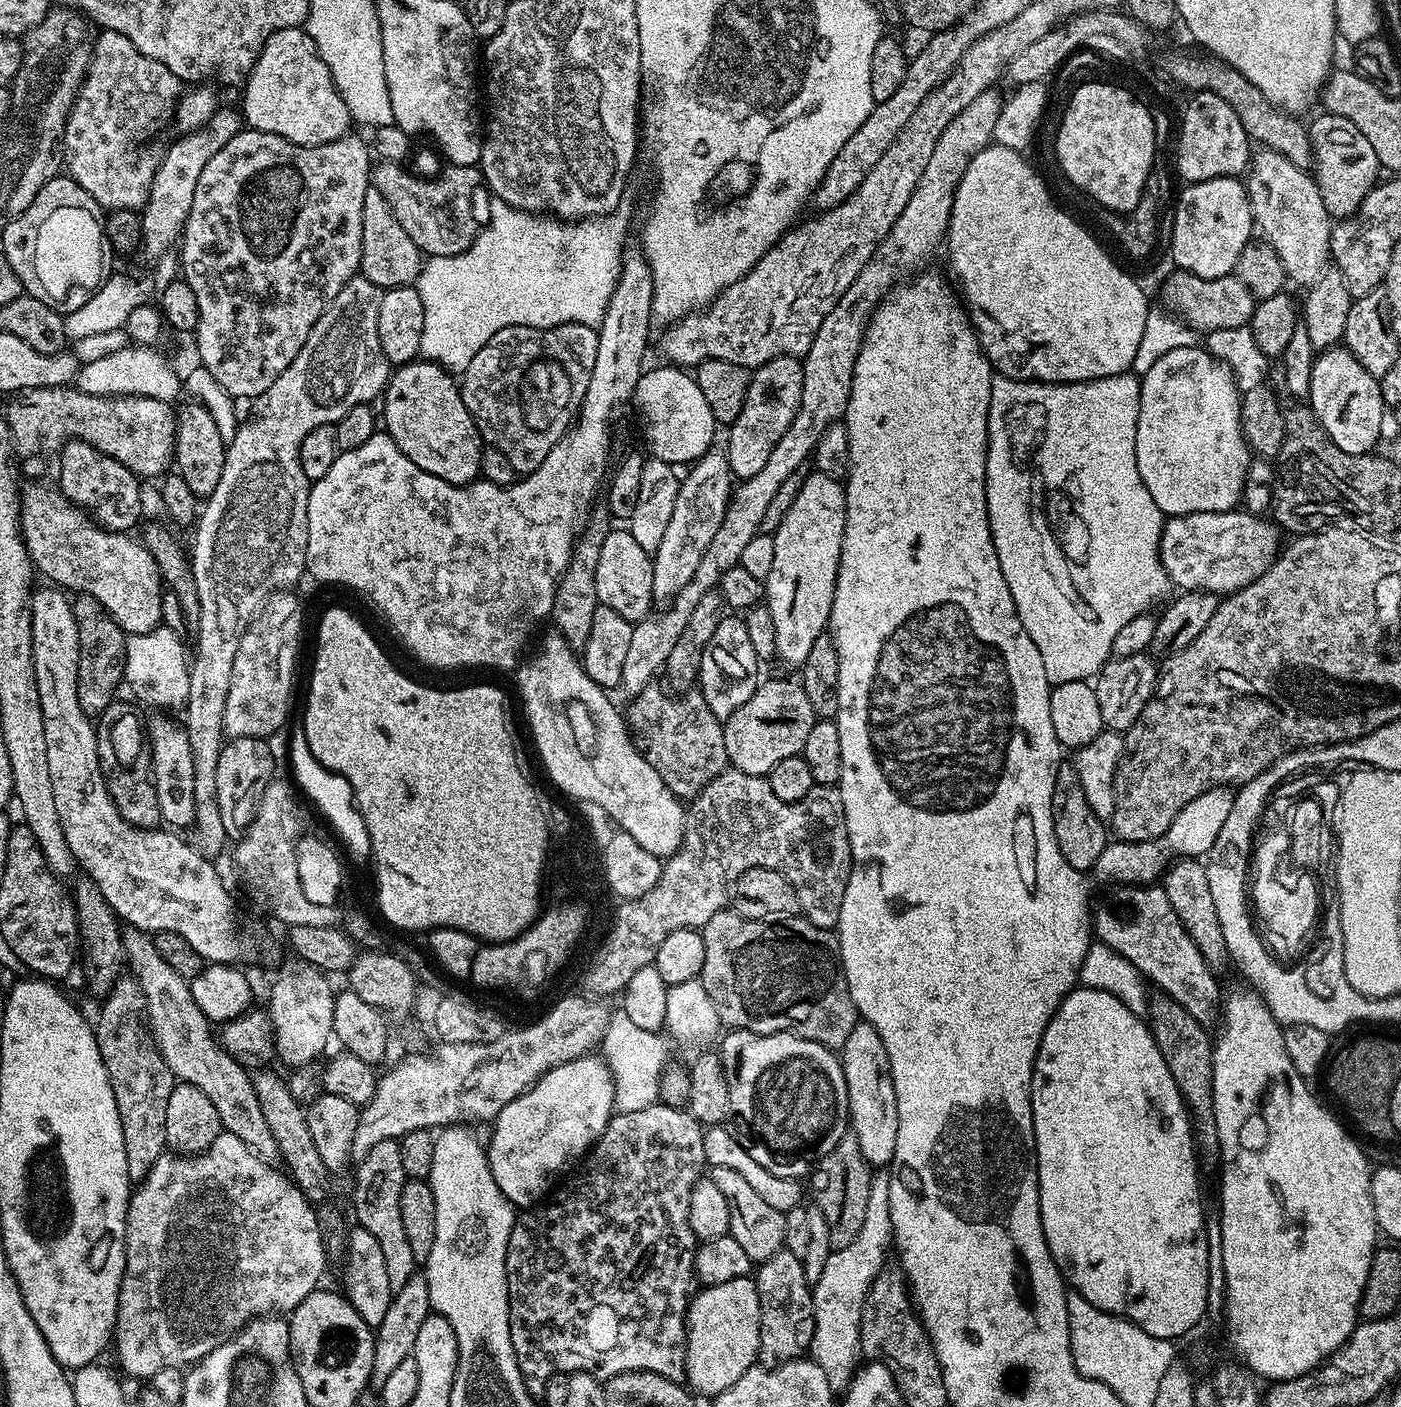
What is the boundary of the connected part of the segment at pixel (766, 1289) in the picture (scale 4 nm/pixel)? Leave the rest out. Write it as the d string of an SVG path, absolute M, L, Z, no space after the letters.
M787 1250L775 1252L755 1269L754 1279L760 1299L760 1341L757 1361L765 1368L777 1368L791 1360L801 1359L811 1349L814 1338L812 1289L804 1273L804 1261L794 1258L794 1254L790 1254Z

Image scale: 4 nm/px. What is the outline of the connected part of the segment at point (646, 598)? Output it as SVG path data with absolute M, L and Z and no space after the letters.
M613 527L606 534L602 542L602 550L598 550L598 570L594 574L594 586L596 587L596 599L601 604L610 606L622 618L633 622L639 622L653 611L654 601L654 566L653 557L634 538L631 530L624 532L620 528Z

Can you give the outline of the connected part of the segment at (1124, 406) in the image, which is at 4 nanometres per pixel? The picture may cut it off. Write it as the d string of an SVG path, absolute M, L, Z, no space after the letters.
M1131 371L1119 372L1116 376L1107 376L1097 380L1085 380L1083 384L1041 384L1039 380L1015 380L1009 376L993 375L990 386L990 410L988 411L988 457L986 458L986 510L988 511L988 521L990 522L990 534L994 542L994 550L998 554L998 566L1002 566L1002 578L1006 578L1006 586L1010 586L1010 594L1014 598L1014 606L1018 610L1018 618L1030 634L1034 646L1038 646L1038 654L1042 654L1042 667L1046 670L1046 678L1049 685L1055 686L1062 682L1074 682L1075 680L1091 681L1100 675L1104 665L1108 663L1112 656L1112 643L1114 637L1118 635L1118 630L1126 626L1126 622L1134 622L1134 618L1145 615L1149 611L1151 604L1156 604L1170 589L1170 581L1167 570L1160 563L1160 533L1164 528L1166 517L1158 510L1158 502L1150 498L1150 494L1144 485L1142 474L1138 474L1138 462L1136 461L1136 427L1140 425L1140 381L1139 375L1132 376Z

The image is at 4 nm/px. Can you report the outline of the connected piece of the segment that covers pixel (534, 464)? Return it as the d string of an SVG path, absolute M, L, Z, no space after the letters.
M564 323L556 327L538 328L522 326L503 327L491 336L489 342L470 360L470 365L460 376L460 393L462 400L466 404L467 410L470 412L470 418L474 418L474 422L480 431L481 441L488 446L502 450L502 454L506 454L506 458L510 461L510 466L514 466L517 474L527 474L533 472L538 466L542 466L542 462L546 458L546 454L550 454L553 442L558 441L565 435L570 427L570 419L568 420L568 408L572 414L579 413L580 404L584 401L586 394L586 386L590 386L590 374L594 370L594 361L598 352L598 330L586 326L584 323Z

